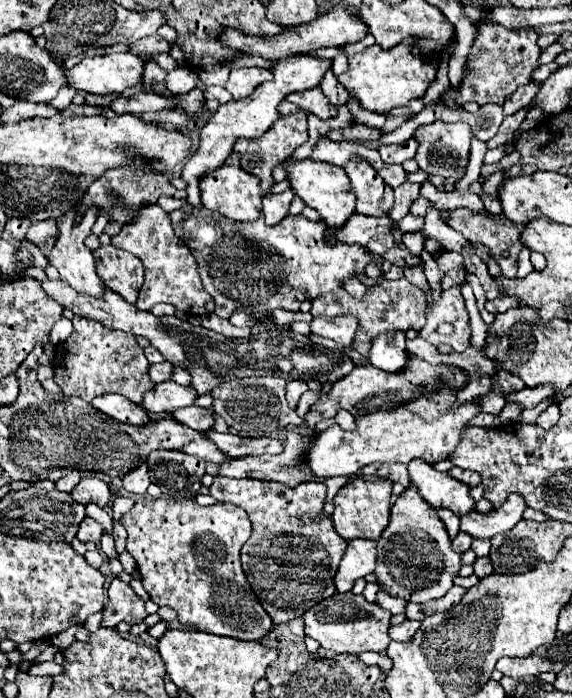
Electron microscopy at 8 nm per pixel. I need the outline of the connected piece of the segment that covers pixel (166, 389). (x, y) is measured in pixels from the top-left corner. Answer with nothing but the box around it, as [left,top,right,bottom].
[142,381,198,413]

